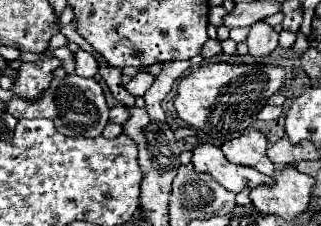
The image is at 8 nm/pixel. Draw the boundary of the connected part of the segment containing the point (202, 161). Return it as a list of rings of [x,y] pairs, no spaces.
[[[211,143],[193,147],[191,163],[197,173],[209,173],[217,183],[221,183],[225,189],[233,193],[239,193],[243,187],[255,187],[259,183],[273,183],[271,177],[259,173],[253,167],[229,163],[225,155],[221,153],[221,149]]]

